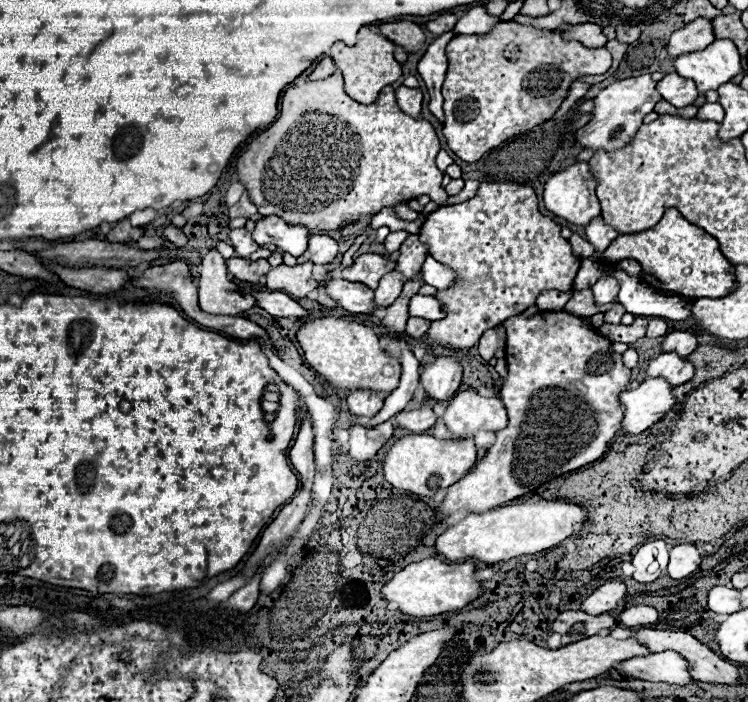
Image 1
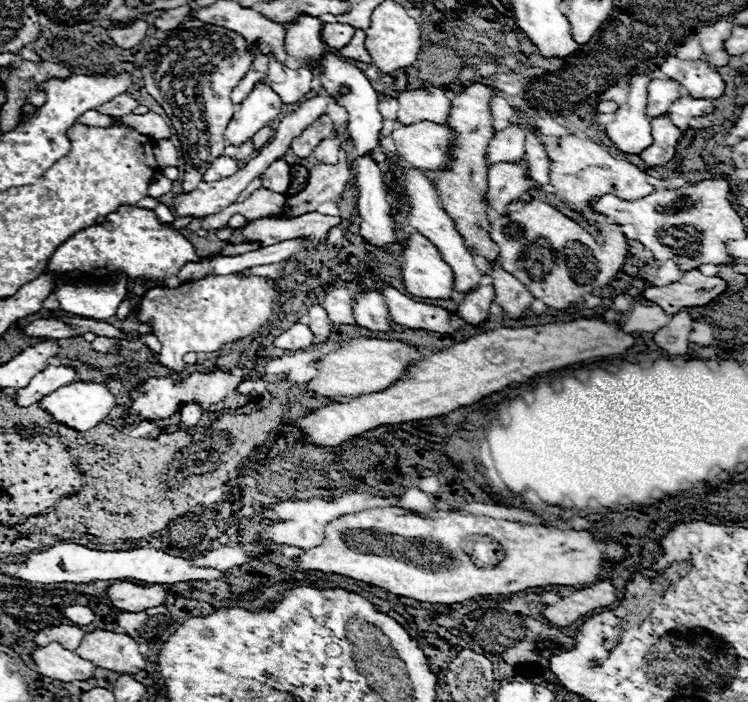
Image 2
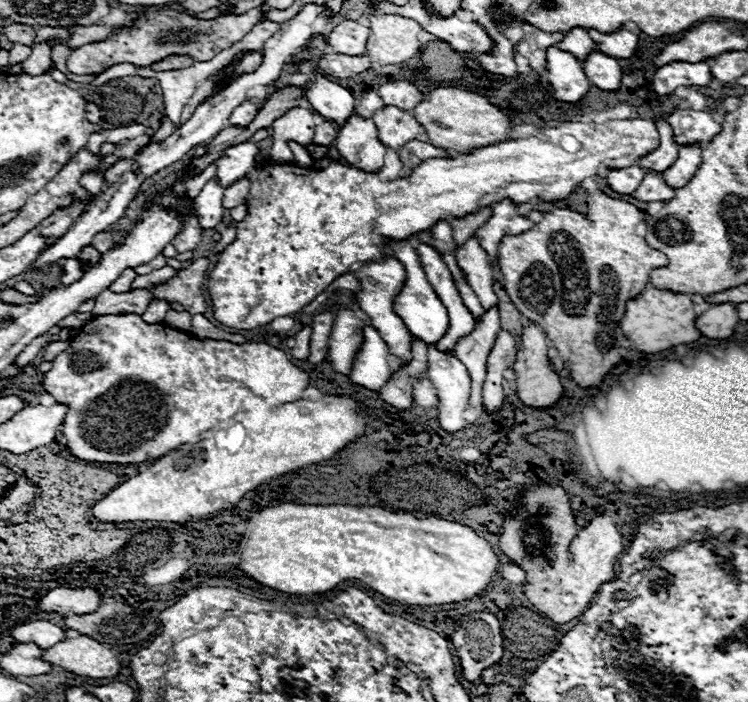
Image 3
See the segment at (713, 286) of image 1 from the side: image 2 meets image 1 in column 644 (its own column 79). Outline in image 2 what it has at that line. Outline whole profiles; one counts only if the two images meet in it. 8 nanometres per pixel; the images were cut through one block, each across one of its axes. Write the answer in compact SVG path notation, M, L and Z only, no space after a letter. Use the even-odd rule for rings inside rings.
M124 204L110 212L102 224L92 224L74 236L70 236L66 242L62 242L56 252L50 256L48 266L44 272L54 274L68 274L64 284L70 284L70 280L76 278L76 274L90 272L90 270L108 270L112 274L124 274L128 276L128 294L122 300L118 308L118 318L126 318L130 312L130 300L134 296L144 294L144 282L146 280L158 280L164 286L178 286L178 272L186 262L200 262L200 260L212 260L216 256L235 256L249 251L258 250L260 242L227 244L224 250L210 256L196 256L192 244L170 224L160 224L154 210L138 208Z

